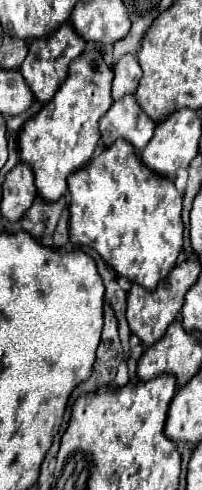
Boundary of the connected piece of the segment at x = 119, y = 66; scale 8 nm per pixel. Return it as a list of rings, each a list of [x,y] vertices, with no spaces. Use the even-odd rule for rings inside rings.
[[[125,55],[125,57],[121,57],[113,65],[113,73],[115,73],[115,79],[113,79],[113,99],[119,101],[123,95],[135,93],[143,71],[141,71],[139,61],[137,61],[135,55]]]

